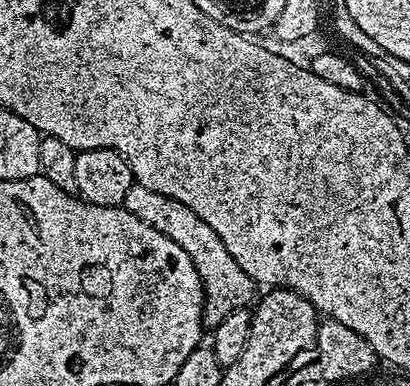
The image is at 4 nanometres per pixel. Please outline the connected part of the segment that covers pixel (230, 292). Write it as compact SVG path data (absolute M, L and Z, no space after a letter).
M134 185L130 193L126 193L122 206L146 221L146 225L154 225L158 233L166 233L174 245L182 245L186 257L194 261L194 269L198 269L198 277L204 286L204 322L209 328L215 329L226 317L253 302L258 284L244 272L238 261L234 261L234 257L230 257L230 249L222 245L222 237L218 237L218 233L214 233L214 229L210 229L210 225L206 225L206 221L202 221L194 209L190 209L190 205L182 205L182 201L174 201L162 193Z

